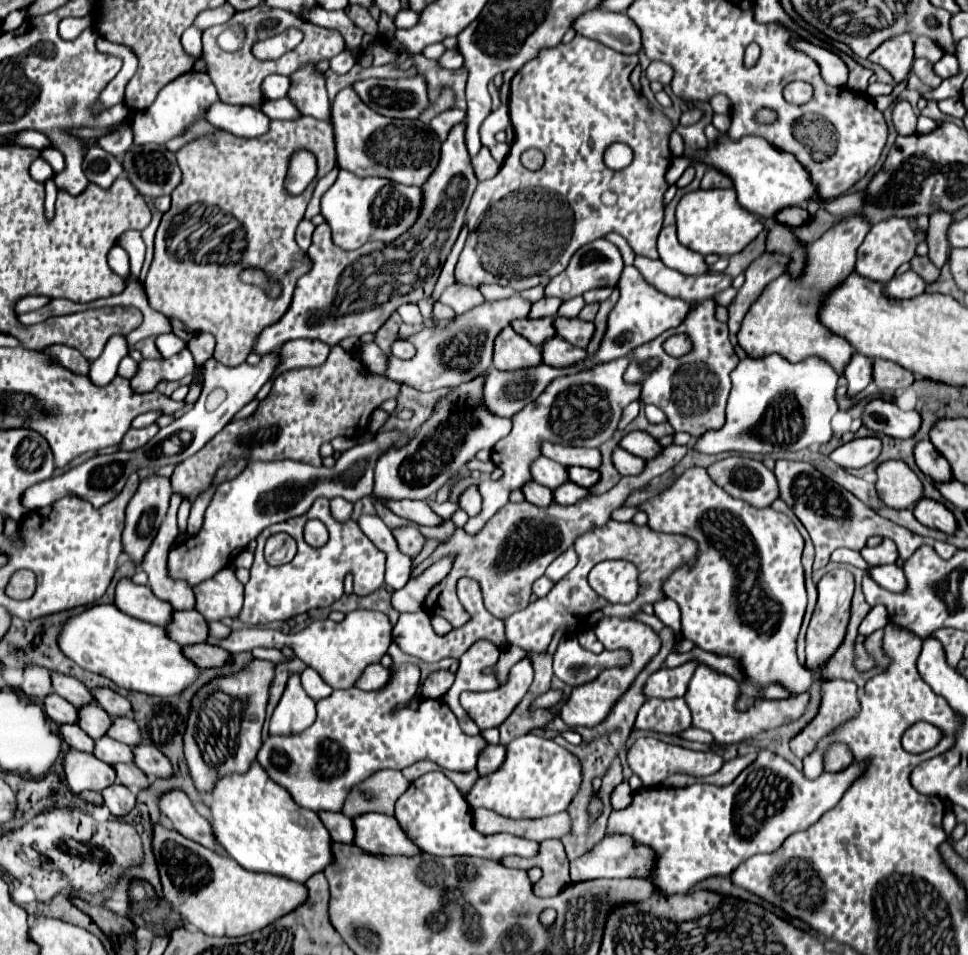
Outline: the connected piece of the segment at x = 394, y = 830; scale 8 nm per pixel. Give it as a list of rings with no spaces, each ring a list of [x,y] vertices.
[[[366,813],[354,817],[356,845],[374,855],[420,855],[422,849],[408,837],[396,817],[382,813]]]

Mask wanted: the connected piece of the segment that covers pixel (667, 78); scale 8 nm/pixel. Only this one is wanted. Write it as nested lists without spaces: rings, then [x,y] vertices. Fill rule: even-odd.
[[[652,61],[646,69],[646,77],[648,81],[660,81],[662,85],[670,85],[672,83],[672,67],[666,65],[666,63],[660,63],[660,61]]]

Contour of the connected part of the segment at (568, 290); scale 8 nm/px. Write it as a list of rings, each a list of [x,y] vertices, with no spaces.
[[[596,239],[588,245],[582,245],[576,255],[572,257],[568,269],[564,269],[560,275],[556,275],[544,289],[544,295],[546,297],[558,297],[562,301],[568,301],[572,297],[578,297],[578,295],[584,295],[586,291],[590,289],[600,289],[600,287],[616,287],[618,281],[620,281],[620,275],[622,275],[622,269],[624,269],[624,261],[622,261],[622,255],[620,251],[616,249],[616,245],[604,241],[604,239]]]

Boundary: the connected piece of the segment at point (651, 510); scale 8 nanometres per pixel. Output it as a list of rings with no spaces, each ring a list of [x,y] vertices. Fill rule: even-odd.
[[[692,467],[692,469],[686,469],[678,481],[662,491],[660,495],[656,495],[654,499],[646,501],[640,505],[642,511],[648,513],[648,525],[654,529],[654,531],[664,531],[664,533],[684,533],[692,539],[698,541],[698,563],[696,567],[688,569],[688,567],[682,567],[682,569],[676,569],[672,577],[668,577],[668,581],[664,583],[664,595],[668,595],[670,599],[674,599],[682,611],[682,635],[690,641],[696,643],[696,647],[700,649],[706,649],[706,651],[712,651],[712,653],[718,653],[718,655],[732,655],[736,657],[740,663],[742,663],[742,669],[748,677],[748,683],[742,685],[742,697],[738,701],[738,709],[746,709],[752,701],[760,699],[762,695],[758,693],[758,687],[766,685],[766,683],[772,683],[772,681],[778,681],[782,683],[786,689],[790,689],[790,695],[798,695],[798,693],[804,693],[808,691],[808,687],[812,685],[814,681],[814,673],[800,665],[798,661],[798,655],[796,655],[796,639],[798,639],[798,633],[800,633],[800,625],[802,625],[802,617],[804,617],[804,609],[806,609],[806,589],[804,589],[804,571],[802,571],[802,563],[800,563],[800,557],[802,557],[802,549],[804,549],[804,539],[802,535],[798,533],[796,525],[790,521],[790,517],[786,517],[784,513],[778,513],[774,511],[772,507],[768,509],[754,509],[750,507],[748,503],[744,503],[742,499],[734,499],[732,495],[728,495],[724,489],[720,489],[712,477],[708,475],[708,471],[704,467]]]

